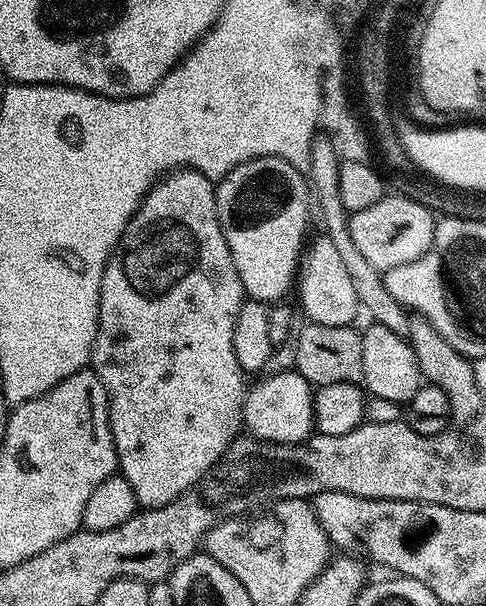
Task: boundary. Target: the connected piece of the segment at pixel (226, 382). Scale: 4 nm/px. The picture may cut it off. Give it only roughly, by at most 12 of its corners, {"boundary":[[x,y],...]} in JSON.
{"boundary":[[160,177],[103,270],[120,475],[167,506],[242,431],[214,181]]}

